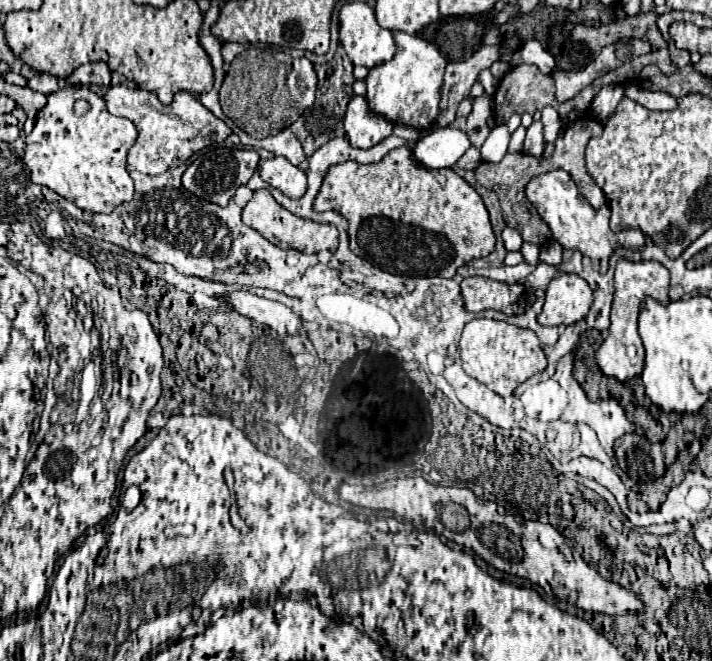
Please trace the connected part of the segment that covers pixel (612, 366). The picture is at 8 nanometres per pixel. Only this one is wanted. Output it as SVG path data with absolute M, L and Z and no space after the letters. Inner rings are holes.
M619 260L617 270L615 270L615 300L611 308L611 328L609 336L601 344L601 348L595 354L595 360L605 376L611 376L619 382L627 382L633 376L639 376L643 370L643 344L637 332L637 316L639 316L639 306L645 298L653 298L657 302L669 304L669 270L659 264L659 262L627 262Z

